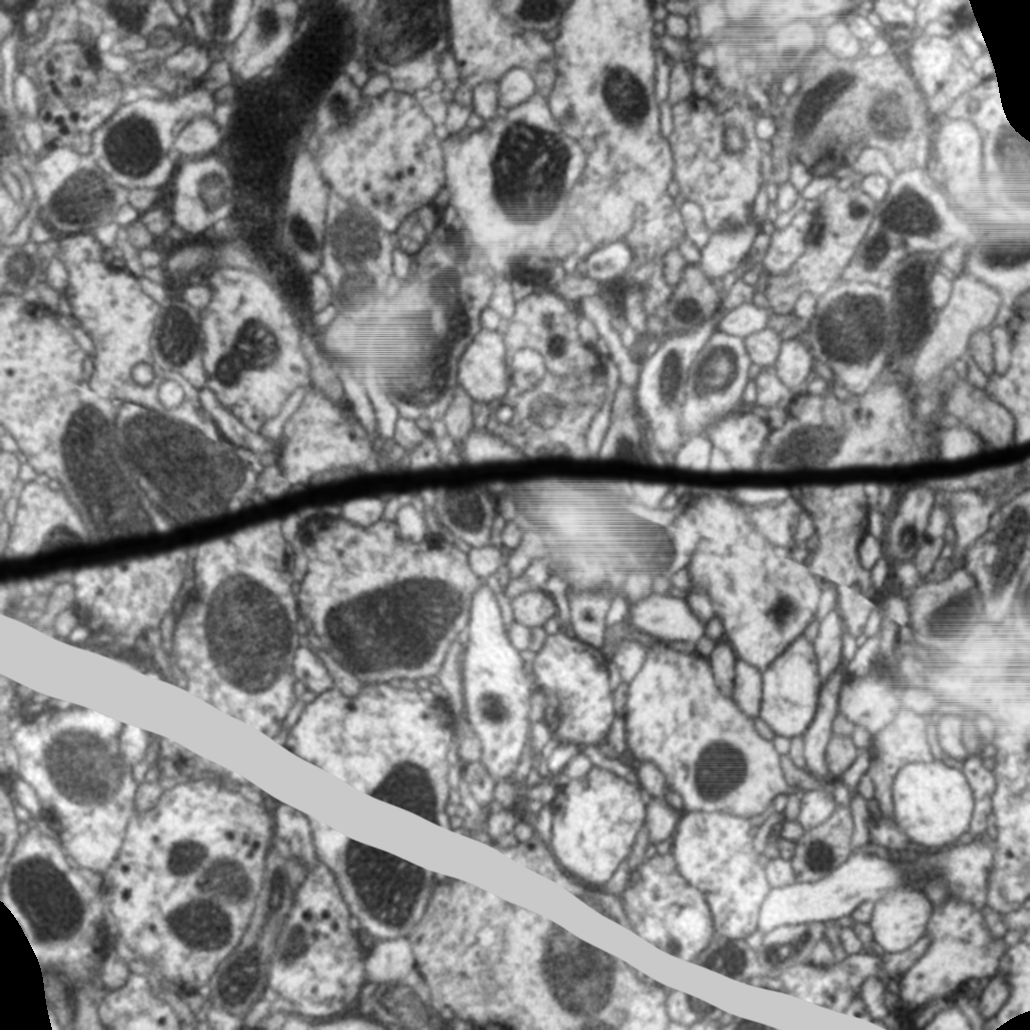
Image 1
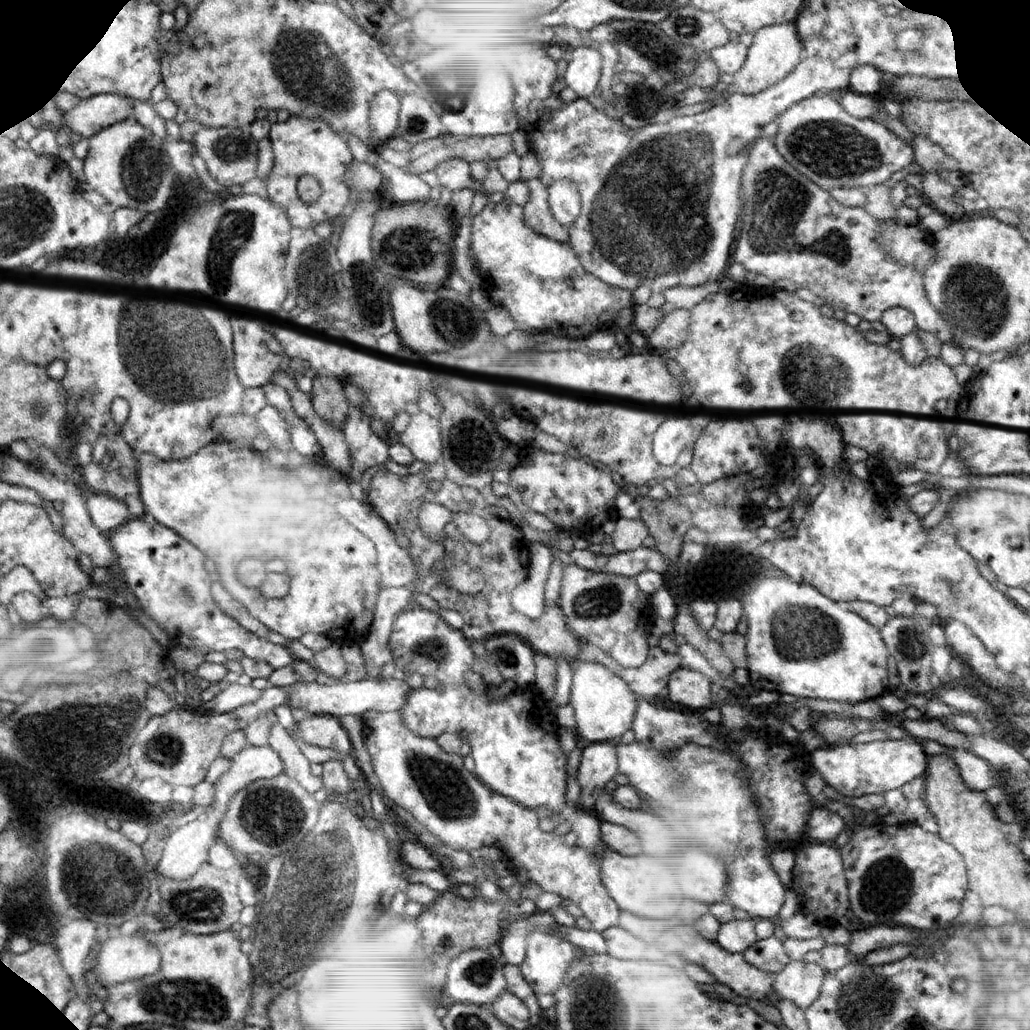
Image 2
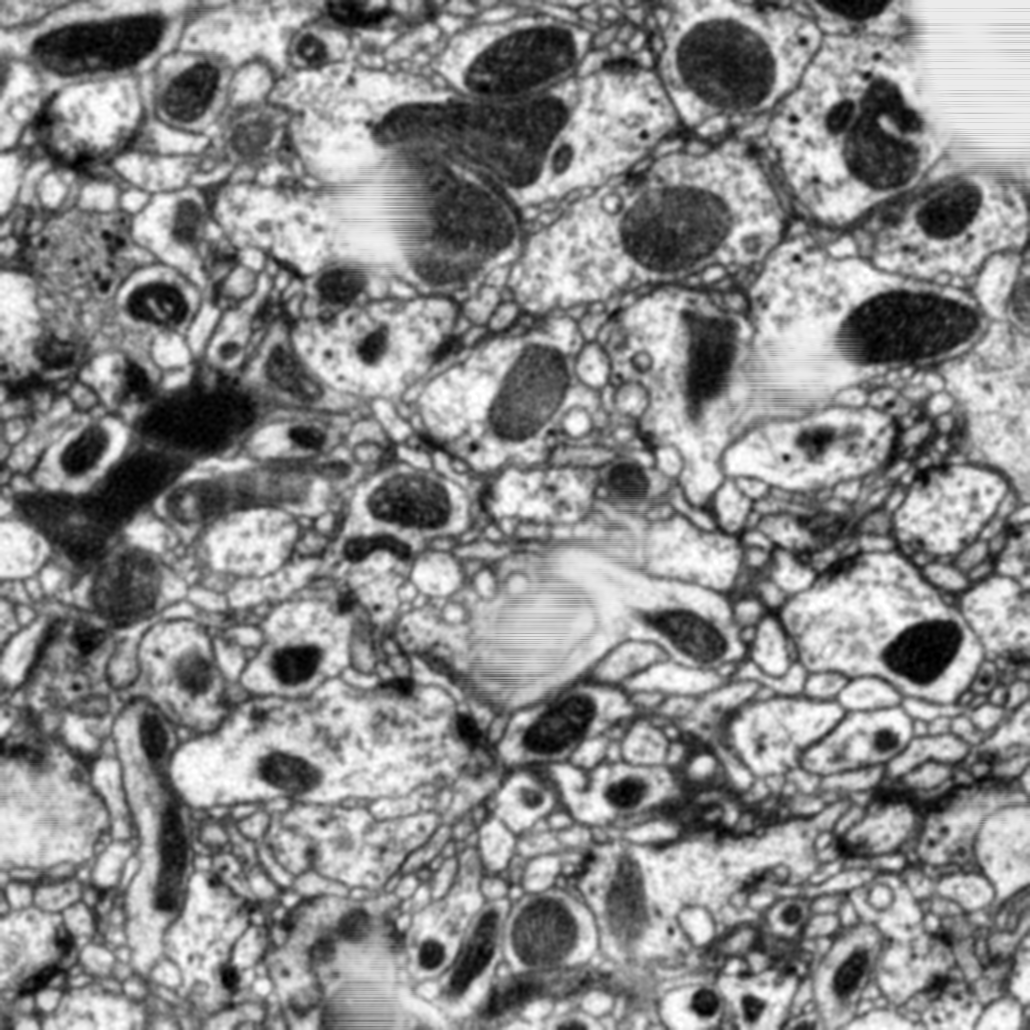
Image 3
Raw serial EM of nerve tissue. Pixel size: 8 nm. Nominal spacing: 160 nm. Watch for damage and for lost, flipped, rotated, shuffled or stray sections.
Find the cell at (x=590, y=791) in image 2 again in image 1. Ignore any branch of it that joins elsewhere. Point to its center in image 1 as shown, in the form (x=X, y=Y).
(x=666, y=618)

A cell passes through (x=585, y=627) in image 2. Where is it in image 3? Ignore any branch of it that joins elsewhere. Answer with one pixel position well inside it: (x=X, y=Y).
(x=676, y=546)

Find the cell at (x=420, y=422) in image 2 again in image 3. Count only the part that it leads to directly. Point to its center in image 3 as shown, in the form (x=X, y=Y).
(x=435, y=573)

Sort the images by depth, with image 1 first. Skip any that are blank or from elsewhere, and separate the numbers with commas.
1, 3, 2

